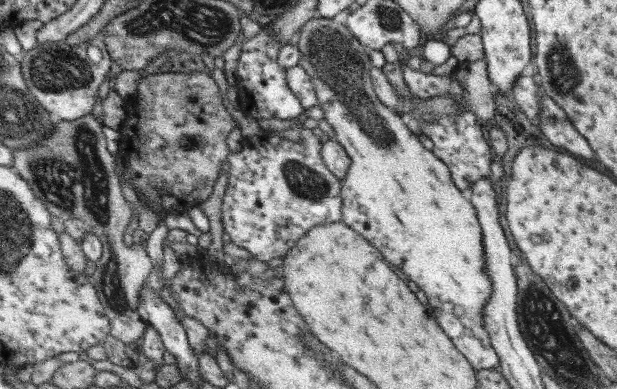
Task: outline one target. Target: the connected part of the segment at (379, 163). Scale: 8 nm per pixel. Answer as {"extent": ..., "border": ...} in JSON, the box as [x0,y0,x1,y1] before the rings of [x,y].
{"extent":[297,17,499,370],"border":[[[315,17],[309,20],[301,29],[297,46],[301,49],[303,57],[299,61],[299,66],[303,67],[312,75],[313,82],[316,83],[317,98],[319,98],[318,109],[321,110],[324,119],[335,130],[335,139],[341,142],[341,145],[345,146],[345,150],[352,158],[352,164],[349,168],[349,173],[343,179],[342,195],[344,197],[344,219],[349,227],[357,230],[365,239],[373,241],[373,245],[377,245],[389,263],[397,265],[397,267],[403,267],[405,269],[405,275],[411,277],[411,281],[415,281],[421,291],[427,293],[429,297],[429,307],[433,311],[433,315],[437,317],[437,321],[441,321],[441,327],[445,329],[445,333],[449,333],[449,337],[452,338],[453,343],[460,349],[461,353],[465,354],[465,357],[470,361],[469,364],[473,366],[474,370],[484,370],[489,368],[496,368],[499,364],[499,357],[495,349],[491,345],[491,337],[485,332],[484,317],[481,314],[483,311],[483,305],[487,303],[489,299],[489,293],[491,293],[491,280],[489,276],[485,274],[485,262],[483,262],[483,244],[481,244],[481,230],[480,225],[476,218],[475,208],[472,207],[467,193],[460,188],[453,181],[452,171],[450,167],[440,158],[437,154],[433,153],[433,150],[425,149],[425,145],[421,143],[419,136],[415,135],[409,127],[406,125],[406,118],[394,112],[389,106],[386,106],[381,101],[380,97],[375,93],[375,87],[372,83],[372,58],[370,57],[371,49],[365,44],[362,44],[348,26],[340,21],[339,18],[323,18]]]}

